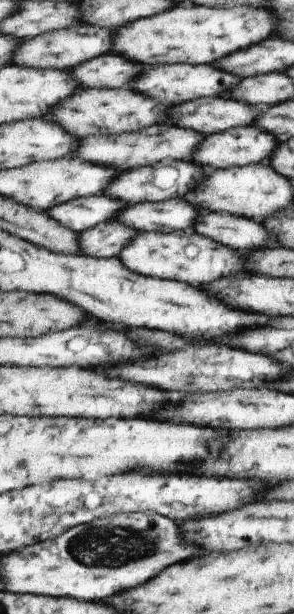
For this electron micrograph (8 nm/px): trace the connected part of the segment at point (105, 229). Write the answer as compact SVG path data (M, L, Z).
M110 219L79 233L77 246L80 254L86 257L109 259L117 257L119 252L140 233L117 219Z

